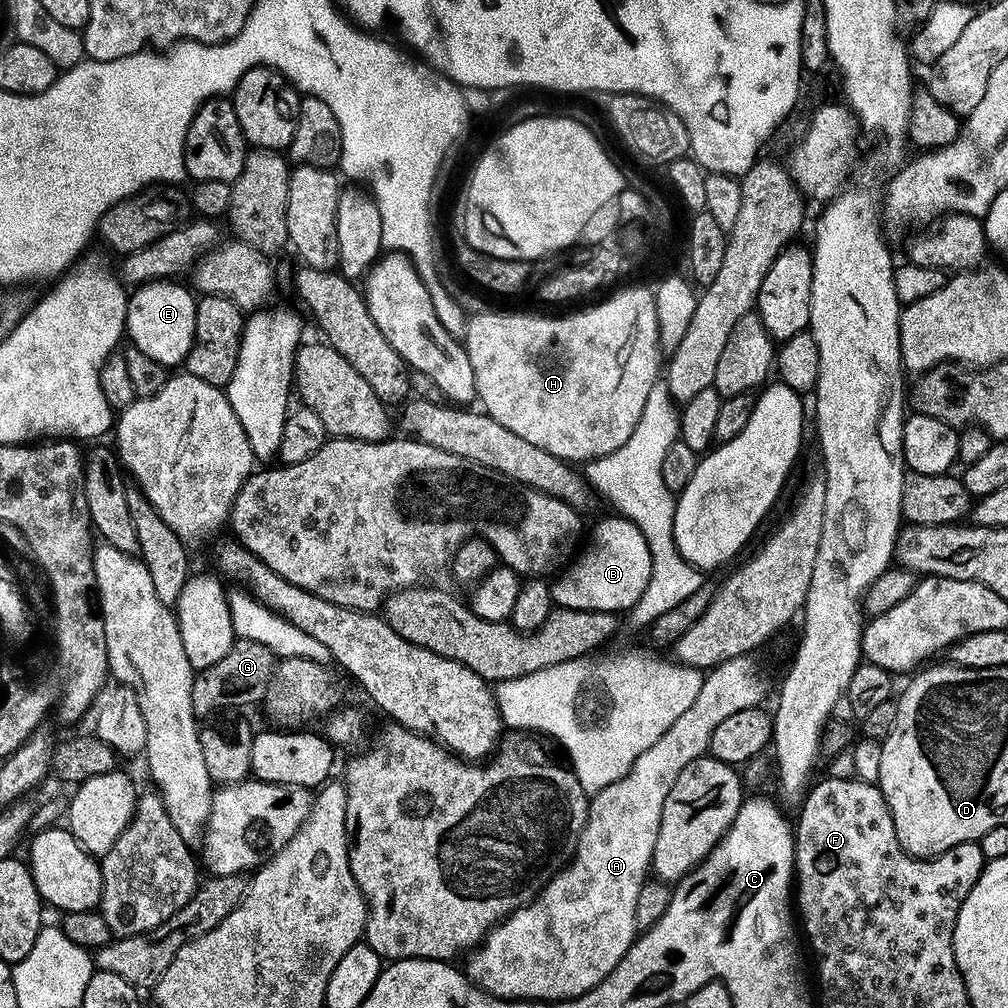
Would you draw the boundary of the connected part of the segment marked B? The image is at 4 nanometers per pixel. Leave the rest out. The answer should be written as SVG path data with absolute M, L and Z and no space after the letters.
M616 514L609 520L598 521L592 528L592 541L582 552L583 548L559 573L560 581L551 585L553 601L561 608L591 612L620 614L623 608L624 611L633 608L642 598L652 573L650 546L637 524Z

